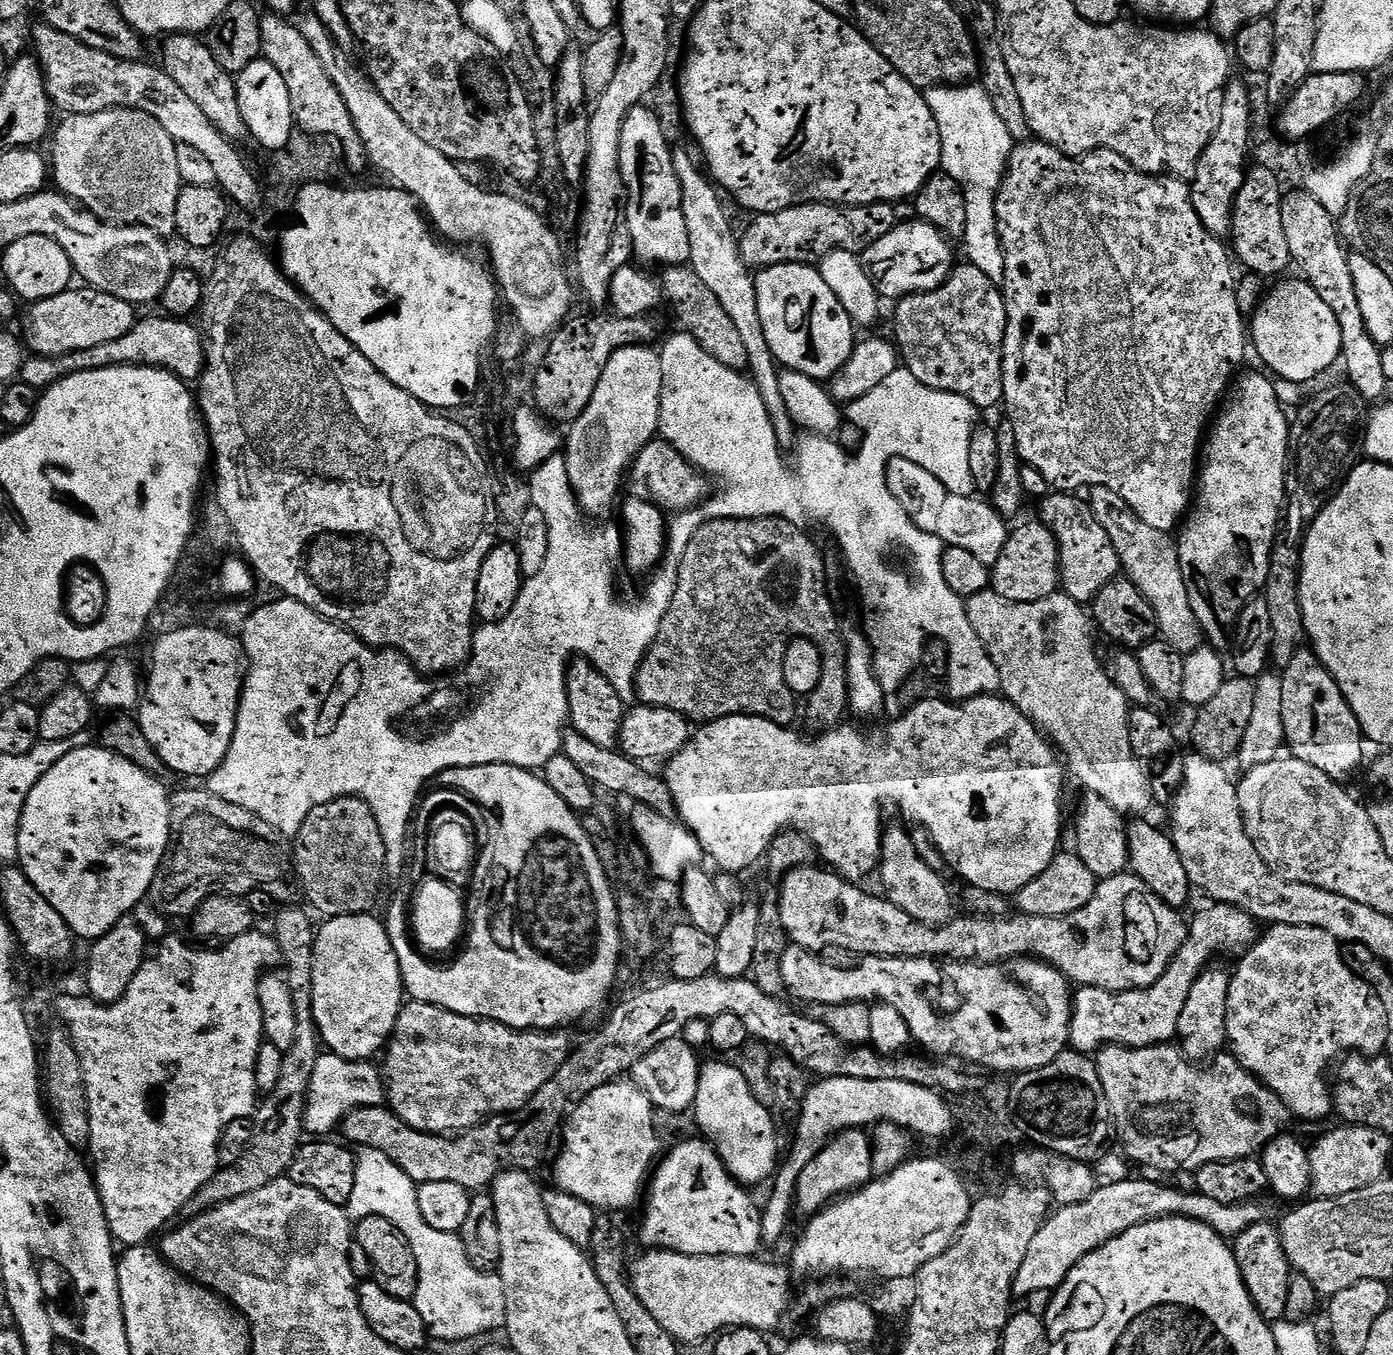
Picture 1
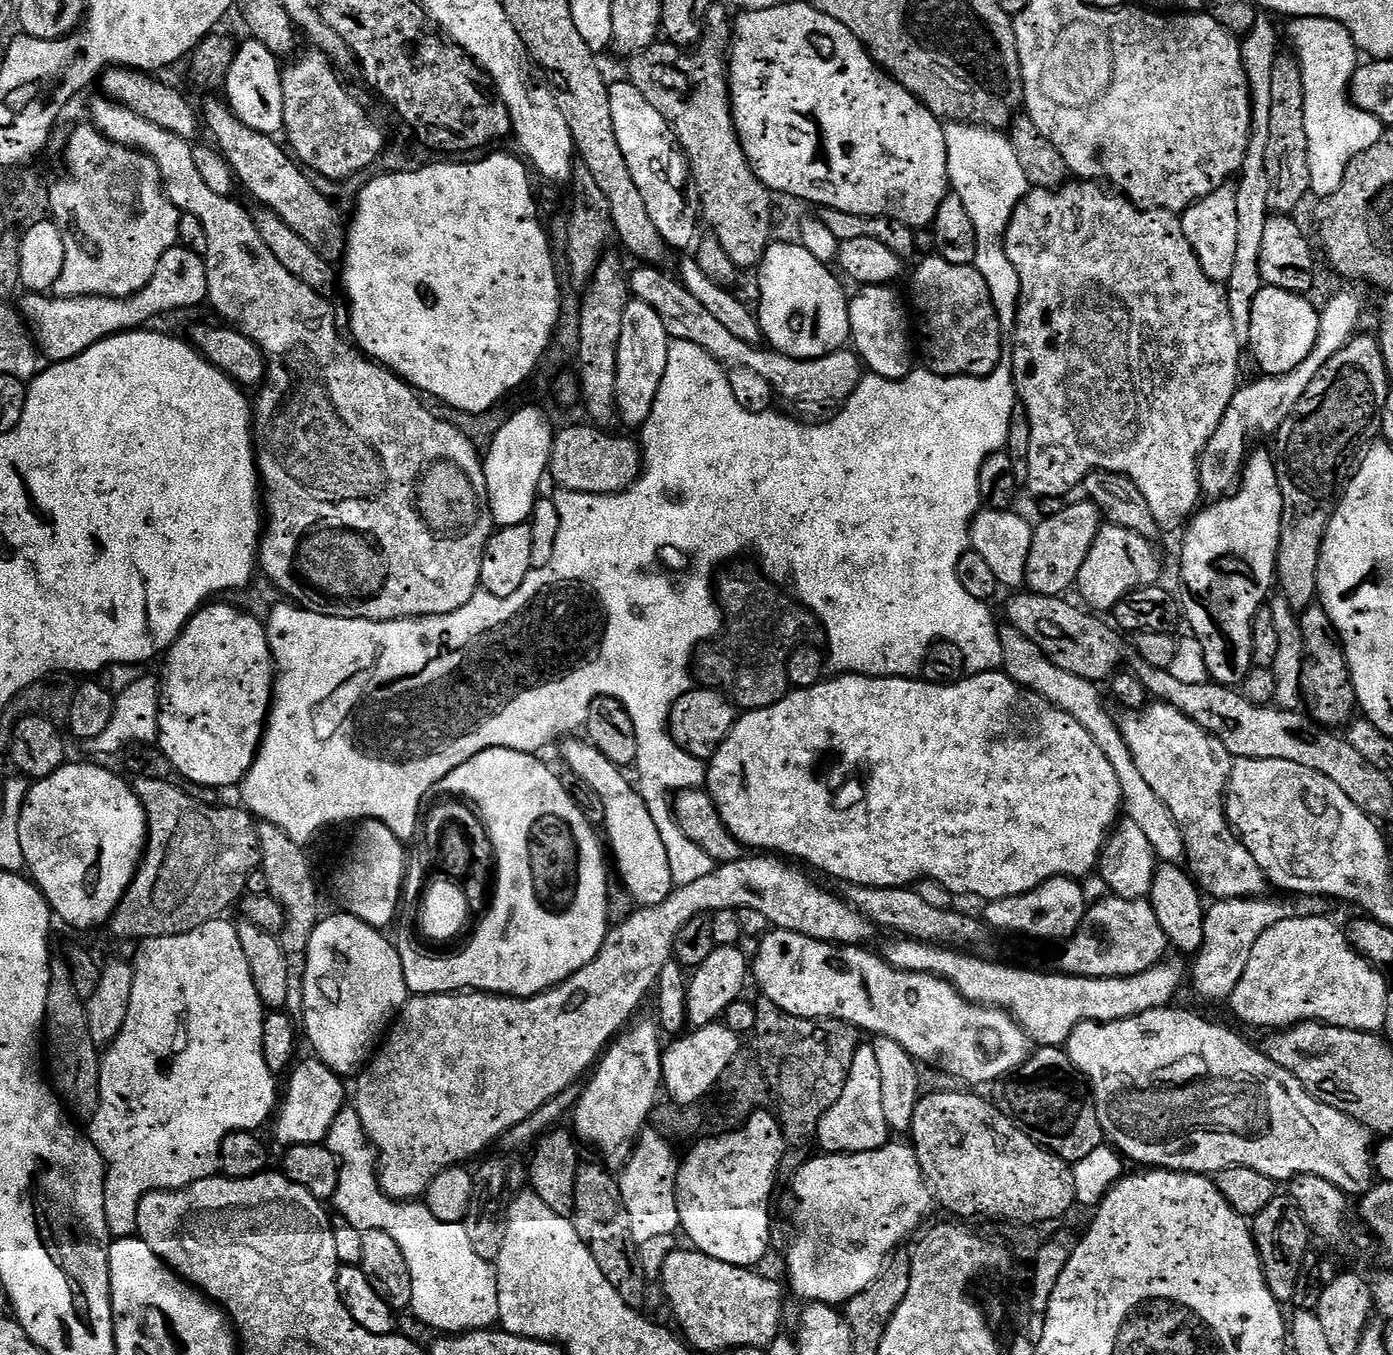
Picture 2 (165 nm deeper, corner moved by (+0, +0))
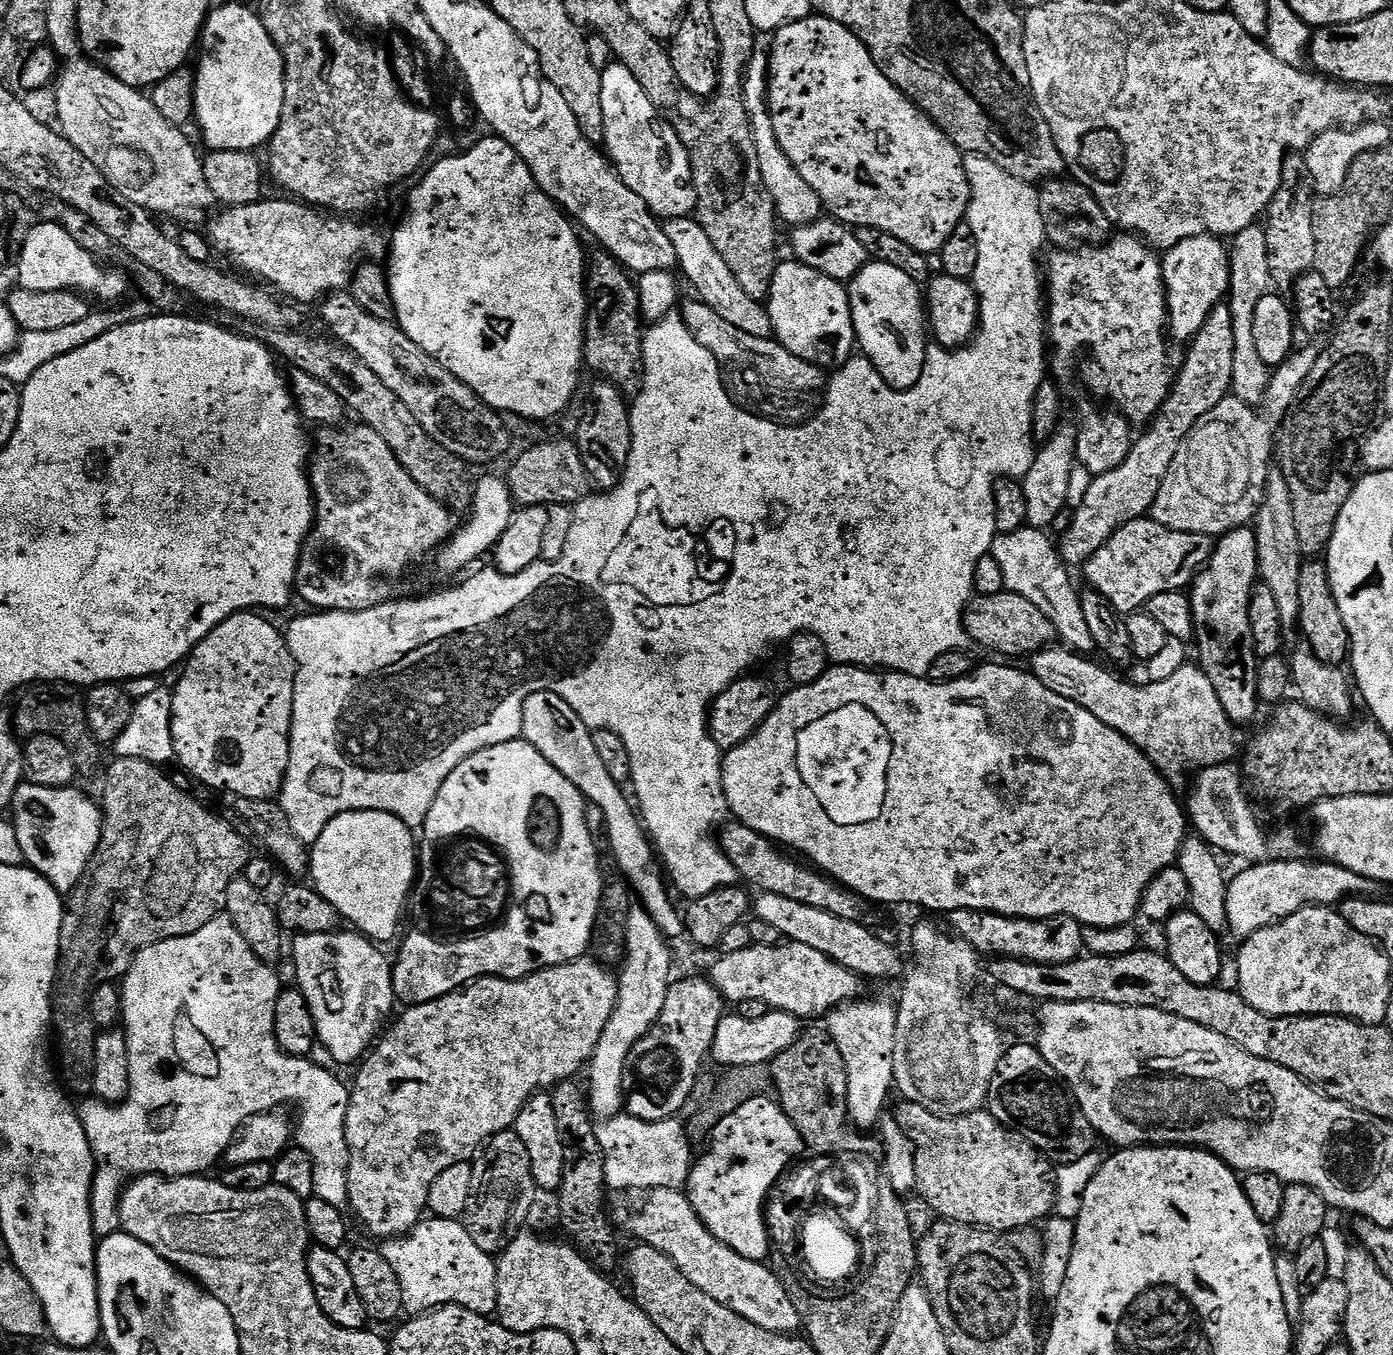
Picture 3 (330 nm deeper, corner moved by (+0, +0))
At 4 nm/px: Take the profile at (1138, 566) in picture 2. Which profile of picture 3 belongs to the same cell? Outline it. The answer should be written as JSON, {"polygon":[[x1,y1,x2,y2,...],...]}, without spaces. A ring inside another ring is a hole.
{"polygon":[[1145,518,1121,526,1088,559,1082,572,1088,579,1087,587,1104,595,1116,613,1131,614,1141,611,1154,594,1187,589,1211,558,1213,547,1211,536,1170,530,1154,519]]}

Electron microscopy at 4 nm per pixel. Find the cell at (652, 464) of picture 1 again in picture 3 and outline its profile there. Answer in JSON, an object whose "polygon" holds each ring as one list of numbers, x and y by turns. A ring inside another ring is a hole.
{"polygon":[[544,440,533,448,528,448,506,473,508,489,512,491,512,499,517,505,530,506,567,504,575,506,590,492,588,471,582,462,582,454,575,443,568,440]]}

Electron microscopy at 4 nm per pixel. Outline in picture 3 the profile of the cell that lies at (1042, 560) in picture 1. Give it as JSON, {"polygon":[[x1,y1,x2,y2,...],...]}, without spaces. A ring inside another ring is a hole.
{"polygon":[[1221,302,1213,308,1202,322,1202,330,1192,337,1187,348,1188,353,1183,353,1176,380,1164,399,1164,405,1143,429,1144,436,1137,435,1133,439,1126,460,1114,470,1087,481,1088,489,1083,489,1080,504,1072,513,1070,530,1066,530,1066,534,1058,540,1058,551,1065,565,1087,564,1088,559,1121,526,1143,520,1151,513,1154,498,1158,498,1158,490,1162,490,1162,482,1170,471,1170,462,1174,462,1174,454,1178,454,1178,446,1182,446,1186,434,1190,434,1202,414,1214,410,1214,406,1218,406,1218,402,1225,400,1232,392,1234,322,1230,318,1227,303]]}

